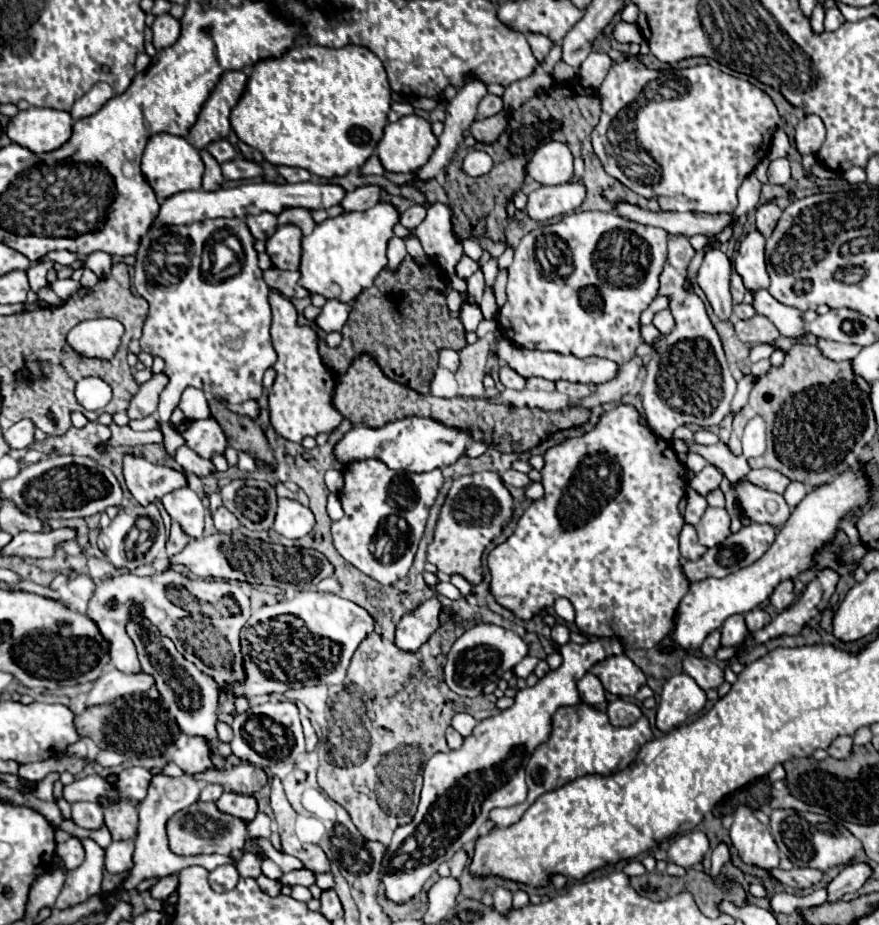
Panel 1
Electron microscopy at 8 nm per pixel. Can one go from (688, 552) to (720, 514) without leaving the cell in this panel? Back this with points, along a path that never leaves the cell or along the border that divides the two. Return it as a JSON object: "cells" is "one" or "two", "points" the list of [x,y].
{"cells":"two","points":[[695,527],[700,544],[703,544],[704,546],[706,546],[706,548],[709,549]]}

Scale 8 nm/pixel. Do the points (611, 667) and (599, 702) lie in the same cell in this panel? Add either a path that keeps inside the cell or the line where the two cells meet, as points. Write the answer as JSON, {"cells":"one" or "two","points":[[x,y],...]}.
{"cells":"two","points":[[590,671],[592,674],[594,674],[594,676],[596,676],[596,678],[598,678],[598,680],[600,680],[602,686],[605,688],[605,691]]}

